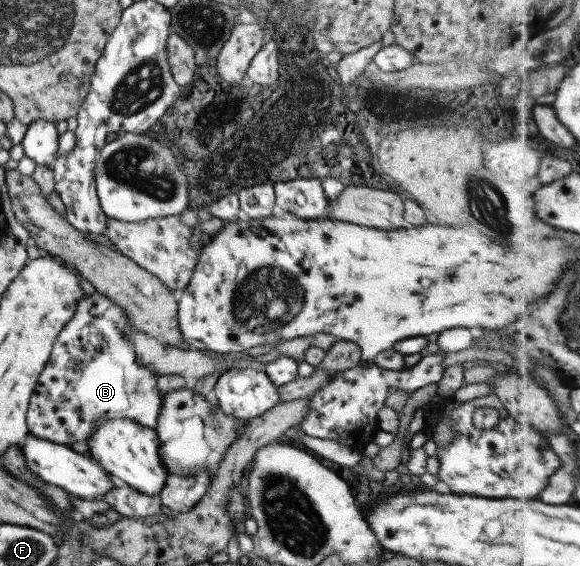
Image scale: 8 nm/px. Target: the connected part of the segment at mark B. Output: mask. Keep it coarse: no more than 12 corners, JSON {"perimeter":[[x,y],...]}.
{"perimeter":[[80,298],[30,397],[29,433],[71,446],[106,420],[156,429],[158,374],[131,322]]}

